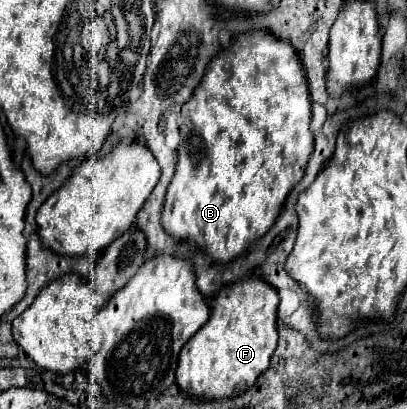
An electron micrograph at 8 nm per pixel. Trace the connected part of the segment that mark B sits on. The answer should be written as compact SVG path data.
M253 30L253 32L239 34L235 38L235 42L227 50L217 54L209 62L201 84L197 86L197 90L193 92L189 102L183 106L181 114L185 114L185 118L183 118L183 126L181 126L179 162L177 162L175 176L173 176L173 180L171 180L169 188L167 188L167 194L165 194L163 228L169 234L173 234L173 238L181 238L181 240L191 238L191 240L195 240L213 260L231 262L233 258L241 256L249 248L249 244L253 240L261 238L275 224L287 194L305 176L305 166L307 166L309 154L313 152L313 134L309 130L309 124L311 124L311 98L309 98L309 88L307 88L307 82L305 82L305 70L301 66L299 54L293 50L293 46L289 46L289 42L285 42L281 38L275 38L273 34L263 32L263 30Z

